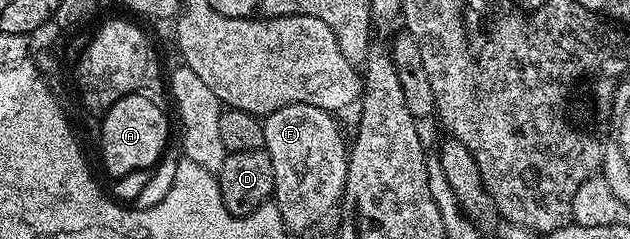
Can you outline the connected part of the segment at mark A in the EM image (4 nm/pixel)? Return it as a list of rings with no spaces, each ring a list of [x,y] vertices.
[[[133,92],[119,98],[100,117],[101,164],[109,176],[129,176],[132,172],[152,169],[167,151],[169,120],[165,112],[152,100],[152,95]]]

